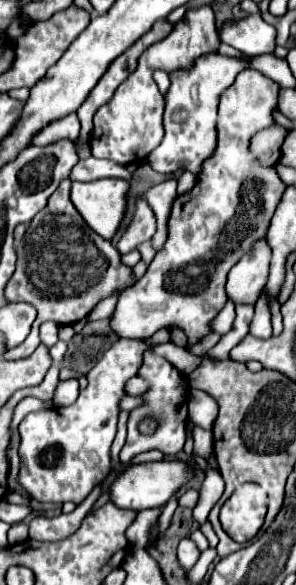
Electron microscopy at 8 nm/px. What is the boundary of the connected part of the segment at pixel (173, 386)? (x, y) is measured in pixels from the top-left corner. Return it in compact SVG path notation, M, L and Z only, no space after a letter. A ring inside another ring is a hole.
M148 350L144 354L142 366L138 370L138 376L142 376L148 382L148 390L142 394L144 404L134 408L128 416L128 438L124 448L120 450L120 462L128 464L134 456L148 452L148 450L160 450L164 456L174 456L184 448L186 442L186 422L188 422L188 388L186 388L186 378L180 374L180 370L168 362L166 358L162 358L160 354ZM146 416L162 416L160 420L160 428L154 432L154 436L144 436L138 432L138 424L142 422L142 418Z

